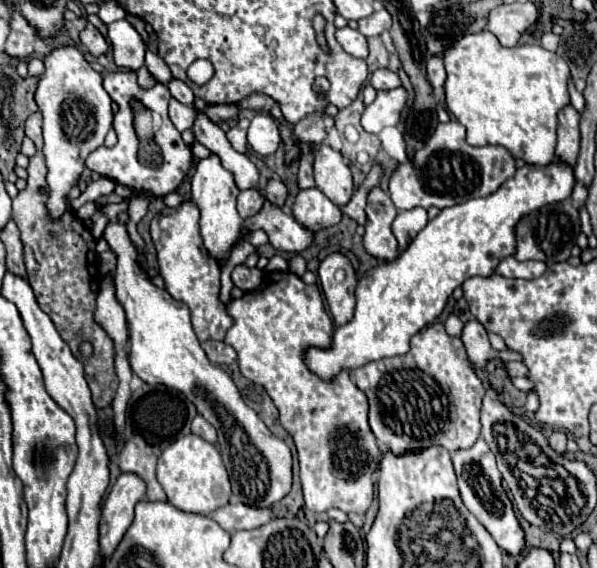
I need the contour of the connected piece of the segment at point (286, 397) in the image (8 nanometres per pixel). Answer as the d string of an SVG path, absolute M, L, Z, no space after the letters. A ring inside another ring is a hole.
M291 271L265 273L257 289L247 291L243 297L233 299L227 305L227 313L233 317L233 325L225 335L225 343L229 343L237 351L241 373L269 393L269 397L279 409L281 425L295 441L305 505L317 513L327 511L331 507L337 507L345 513L365 513L373 501L375 465L381 455L375 435L371 433L371 427L367 423L367 397L361 389L357 389L347 371L339 373L339 377L335 377L331 383L325 383L305 367L301 355L307 345L327 347L333 333L333 323L323 307L319 287L303 283ZM341 431L343 441L335 441Z

